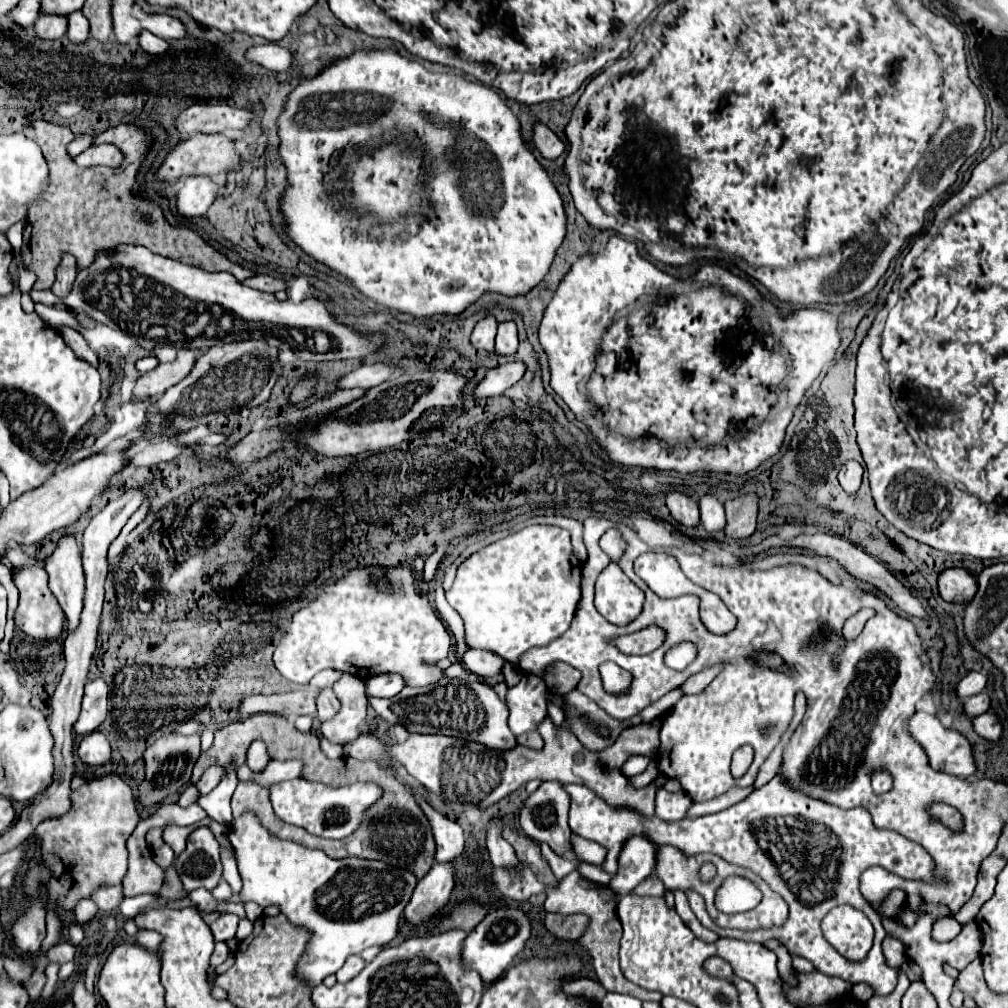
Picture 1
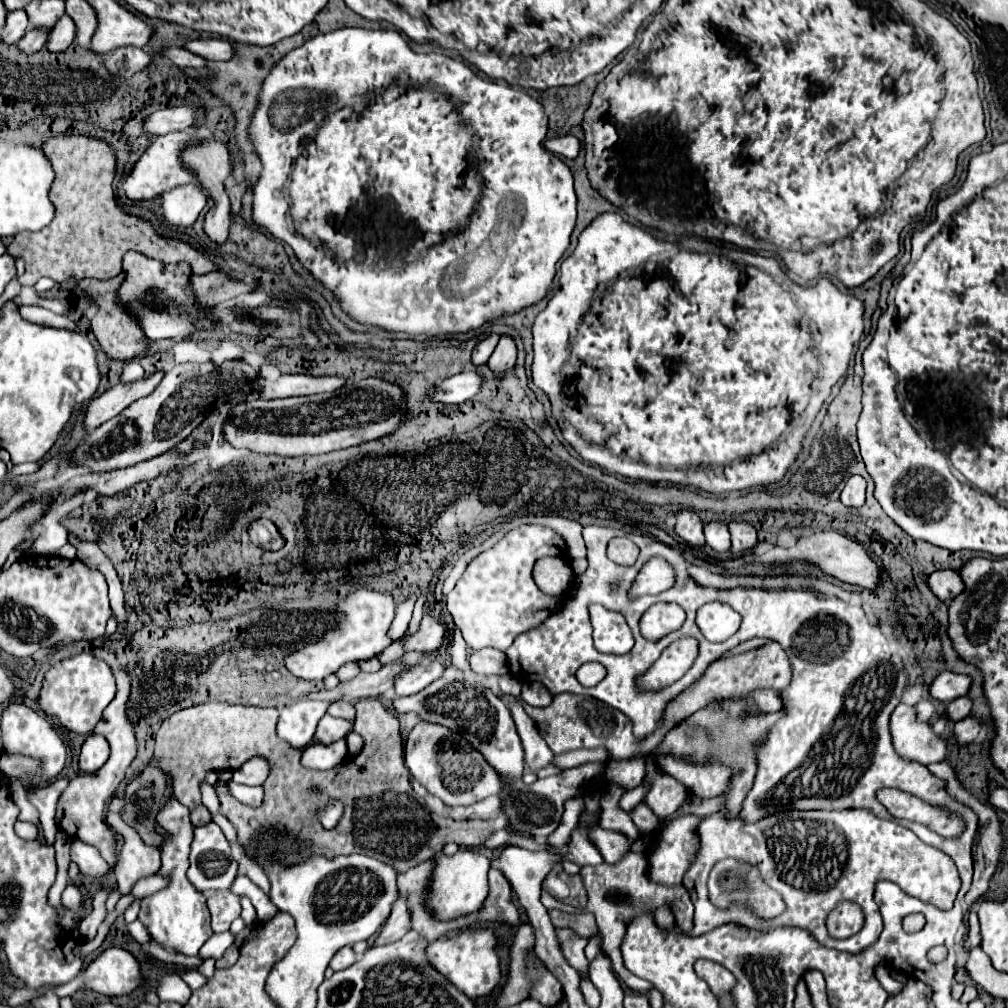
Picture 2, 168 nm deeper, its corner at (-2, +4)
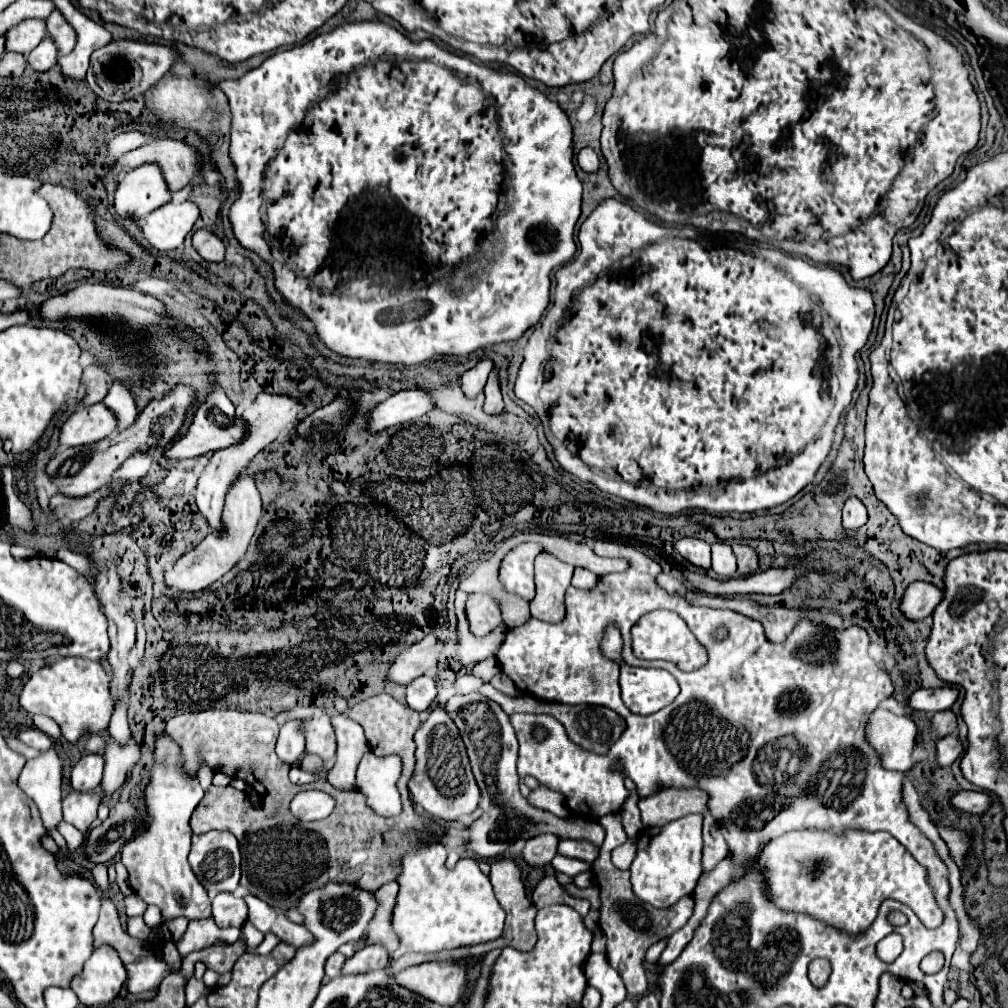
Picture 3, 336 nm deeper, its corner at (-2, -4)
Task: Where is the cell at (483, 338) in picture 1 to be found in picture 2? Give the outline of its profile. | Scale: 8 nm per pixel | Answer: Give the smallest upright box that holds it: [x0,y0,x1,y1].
[471,334,499,366]

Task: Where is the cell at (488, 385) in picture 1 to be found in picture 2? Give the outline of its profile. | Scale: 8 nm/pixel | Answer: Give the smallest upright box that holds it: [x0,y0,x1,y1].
[429,372,481,404]

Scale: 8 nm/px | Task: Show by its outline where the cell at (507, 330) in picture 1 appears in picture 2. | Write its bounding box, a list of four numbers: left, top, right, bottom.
[487,336,517,378]

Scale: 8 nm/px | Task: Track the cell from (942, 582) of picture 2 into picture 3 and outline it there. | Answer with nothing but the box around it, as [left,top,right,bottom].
[901,582,945,620]

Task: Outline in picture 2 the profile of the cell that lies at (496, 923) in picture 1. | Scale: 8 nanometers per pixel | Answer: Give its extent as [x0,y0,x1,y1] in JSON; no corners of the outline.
[425,930,501,998]

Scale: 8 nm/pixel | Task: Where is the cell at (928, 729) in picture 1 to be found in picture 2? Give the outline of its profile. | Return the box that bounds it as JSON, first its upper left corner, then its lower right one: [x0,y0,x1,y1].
[889,704,947,764]

